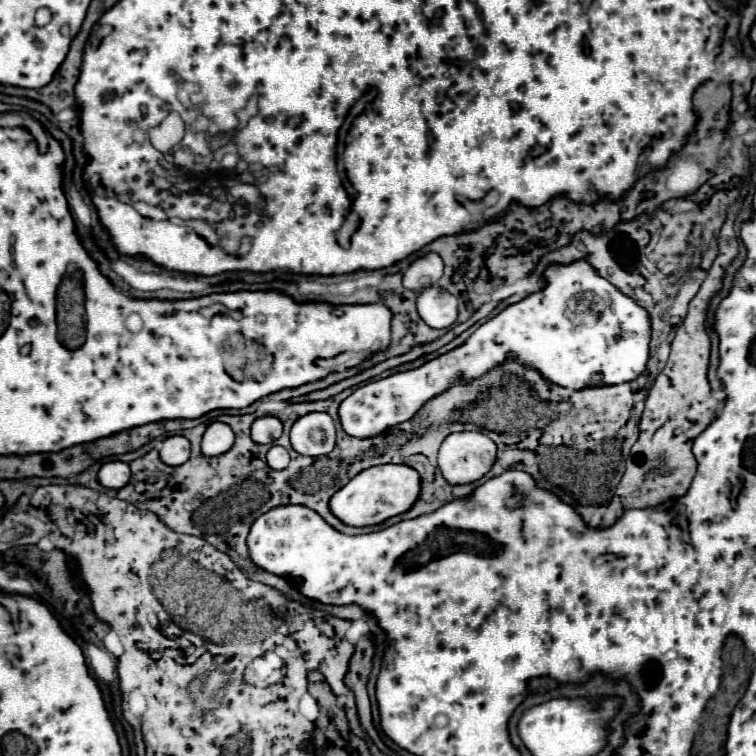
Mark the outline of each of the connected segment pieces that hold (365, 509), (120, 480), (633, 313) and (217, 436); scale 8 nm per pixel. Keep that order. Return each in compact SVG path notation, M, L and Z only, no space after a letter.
M382 464L362 470L344 488L334 492L330 498L330 512L348 526L372 526L410 510L418 496L420 478L416 470L410 470L410 466L402 464Z
M106 462L98 472L98 482L104 488L120 490L128 484L128 480L130 480L130 468L124 462Z
M572 262L570 266L552 264L546 270L548 284L546 288L530 294L518 304L508 306L498 316L484 322L466 342L450 350L448 354L408 372L398 372L382 380L368 382L354 390L340 404L340 422L348 436L354 438L376 438L384 434L388 428L394 428L406 420L410 420L428 400L444 394L448 388L458 384L470 384L472 380L488 374L492 368L512 360L522 364L524 368L532 368L540 372L540 376L552 384L582 390L588 386L614 386L622 382L636 380L644 370L650 356L650 314L630 296L622 294L616 286L612 286L606 278L594 274L588 262Z
M214 422L206 428L204 438L202 438L202 454L204 456L220 456L228 452L234 444L234 432L228 424Z

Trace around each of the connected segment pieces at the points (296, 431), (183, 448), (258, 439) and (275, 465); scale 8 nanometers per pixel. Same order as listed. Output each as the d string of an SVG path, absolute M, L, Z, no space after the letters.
M312 412L298 418L290 430L292 448L302 456L328 456L336 444L334 420L326 412Z
M168 436L160 444L160 460L168 466L180 466L190 456L190 442L184 436Z
M274 416L256 418L252 424L252 440L256 444L272 444L282 434L282 422Z
M272 446L270 452L268 452L268 456L266 456L266 460L268 460L268 466L272 470L284 470L288 466L288 462L290 462L290 456L288 456L286 448Z

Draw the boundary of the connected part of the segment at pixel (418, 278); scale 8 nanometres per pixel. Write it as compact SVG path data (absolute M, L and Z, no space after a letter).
M438 254L418 258L410 264L410 268L404 274L404 288L424 290L428 286L434 286L442 278L442 268L442 258L438 258Z

